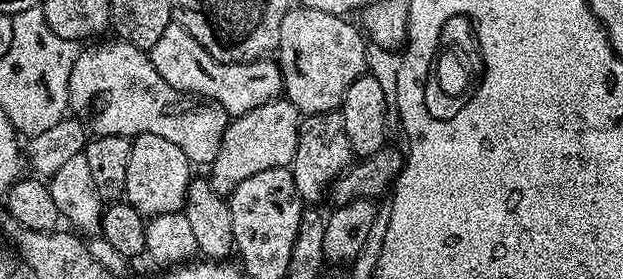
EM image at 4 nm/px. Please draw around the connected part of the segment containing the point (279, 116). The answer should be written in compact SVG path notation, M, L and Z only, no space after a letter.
M285 96L273 98L268 104L252 108L252 112L237 115L226 127L214 161L209 163L208 177L215 192L229 196L248 176L264 172L264 168L289 167L296 156L300 115Z

